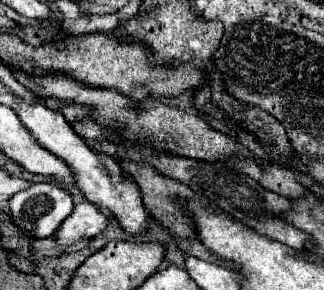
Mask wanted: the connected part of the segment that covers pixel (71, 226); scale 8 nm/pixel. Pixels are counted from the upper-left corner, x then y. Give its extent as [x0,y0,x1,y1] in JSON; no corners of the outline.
[54,201,108,247]

